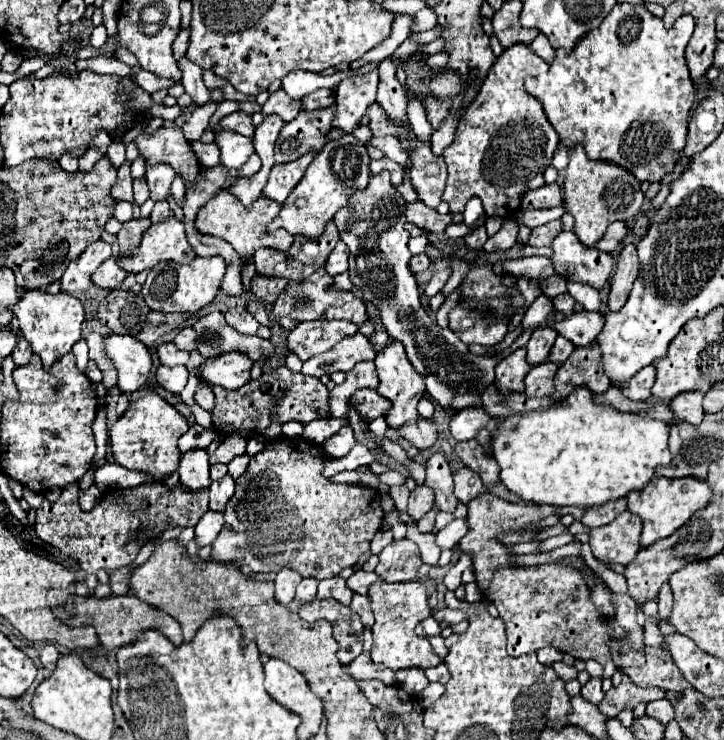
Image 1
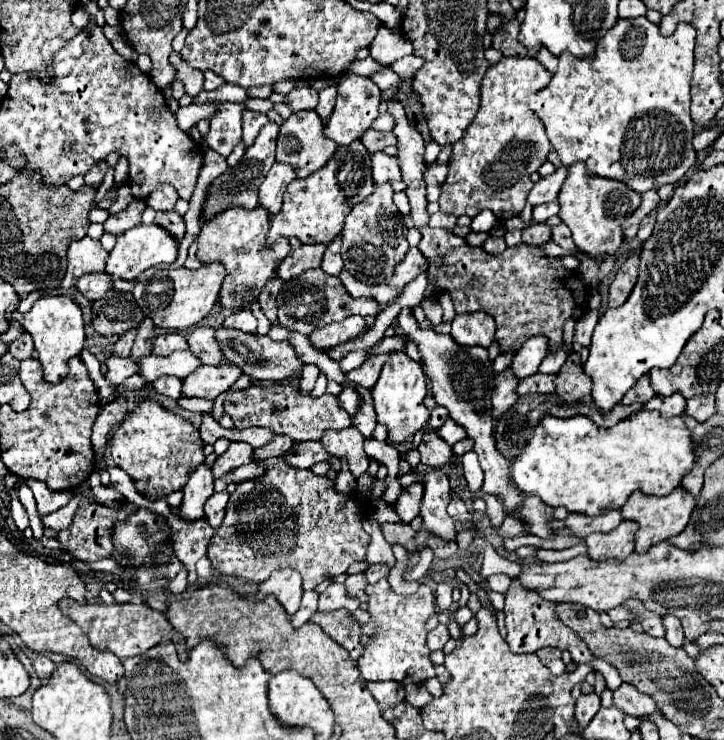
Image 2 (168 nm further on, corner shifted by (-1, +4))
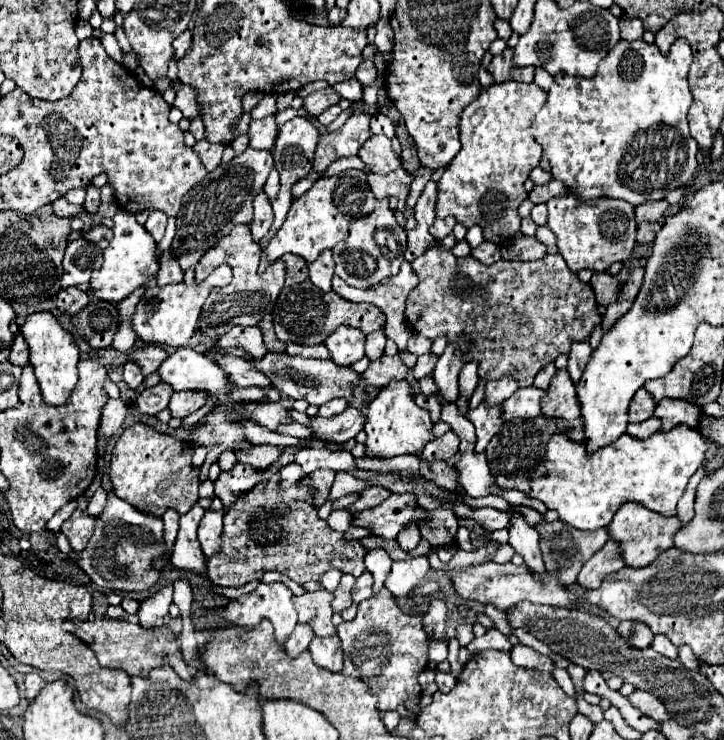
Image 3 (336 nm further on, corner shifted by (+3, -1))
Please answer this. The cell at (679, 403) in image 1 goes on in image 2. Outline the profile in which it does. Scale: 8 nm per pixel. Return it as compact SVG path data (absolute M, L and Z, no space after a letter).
M675 392L671 396L655 396L651 402L645 404L647 410L659 410L663 418L675 418L685 412L685 398Z

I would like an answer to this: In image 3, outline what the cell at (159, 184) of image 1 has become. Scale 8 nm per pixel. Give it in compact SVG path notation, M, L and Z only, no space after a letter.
M151 211L149 219L147 219L147 223L143 227L155 239L155 243L159 243L161 237L163 237L163 233L165 233L165 225L167 225L167 215L159 213L159 211Z

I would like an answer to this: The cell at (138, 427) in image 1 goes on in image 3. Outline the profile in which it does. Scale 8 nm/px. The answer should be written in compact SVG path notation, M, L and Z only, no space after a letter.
M143 423L127 427L117 439L111 453L109 477L113 493L119 499L153 517L163 517L167 509L185 515L199 499L199 471L191 467L191 457L183 453L183 441L163 435Z

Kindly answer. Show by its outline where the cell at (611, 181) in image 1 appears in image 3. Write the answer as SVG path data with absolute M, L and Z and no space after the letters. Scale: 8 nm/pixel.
M567 193L565 197L551 199L547 209L547 227L555 233L559 255L573 273L579 273L581 269L607 271L611 263L631 257L637 231L633 205L607 197L599 201L579 201L573 193Z

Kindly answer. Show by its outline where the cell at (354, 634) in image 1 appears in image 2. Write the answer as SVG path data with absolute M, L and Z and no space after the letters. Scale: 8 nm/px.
M345 608L333 610L333 612L315 612L311 616L311 622L319 624L337 644L341 644L353 660L357 660L363 654L361 644L361 622L351 618L351 612Z

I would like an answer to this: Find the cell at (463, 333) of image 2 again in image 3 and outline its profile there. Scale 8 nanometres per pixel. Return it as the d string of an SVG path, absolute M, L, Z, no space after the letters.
M447 345L445 353L439 357L435 369L433 369L433 377L435 383L439 387L439 395L443 397L445 403L455 403L459 389L457 389L457 375L463 367L463 361L459 361L459 353L455 353L455 349L451 349L451 345Z

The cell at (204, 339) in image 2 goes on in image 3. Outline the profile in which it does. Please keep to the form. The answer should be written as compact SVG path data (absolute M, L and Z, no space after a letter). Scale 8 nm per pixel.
M225 355L225 357L219 357L215 363L221 365L221 367L229 373L231 381L235 381L235 385L239 385L239 387L251 387L251 385L269 387L269 385L273 383L267 375L263 375L261 371L257 371L257 369L255 369L247 359L243 359L243 357Z

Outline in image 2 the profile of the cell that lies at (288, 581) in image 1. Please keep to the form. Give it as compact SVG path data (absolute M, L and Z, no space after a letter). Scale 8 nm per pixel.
M285 568L285 570L275 570L265 582L259 584L259 594L273 594L279 598L283 608L287 610L289 616L293 616L299 608L301 602L301 574L297 570Z

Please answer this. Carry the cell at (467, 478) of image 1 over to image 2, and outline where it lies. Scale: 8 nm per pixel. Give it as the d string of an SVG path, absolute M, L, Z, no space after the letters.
M481 488L475 490L475 492L471 492L471 500L473 500L473 498L483 498L485 504L487 504L487 516L491 518L491 524L493 524L495 528L501 526L501 522L503 522L503 518L505 518L505 512L503 512L501 502L499 502L495 496L483 492Z

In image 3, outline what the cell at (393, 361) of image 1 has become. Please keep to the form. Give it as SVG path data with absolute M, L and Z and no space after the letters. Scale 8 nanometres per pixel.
M391 381L391 385L385 385L379 391L379 397L375 397L375 401L371 401L371 405L367 407L367 421L365 421L365 433L367 433L367 441L365 441L365 455L367 457L397 457L397 455L419 455L423 451L423 447L433 441L433 421L431 415L427 413L427 409L421 409L415 405L413 397L411 397L411 385L407 381Z

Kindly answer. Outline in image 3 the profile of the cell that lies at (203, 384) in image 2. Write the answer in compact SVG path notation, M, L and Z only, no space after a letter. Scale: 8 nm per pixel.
M173 393L171 403L169 403L169 411L171 411L171 417L183 419L203 405L205 405L203 393Z

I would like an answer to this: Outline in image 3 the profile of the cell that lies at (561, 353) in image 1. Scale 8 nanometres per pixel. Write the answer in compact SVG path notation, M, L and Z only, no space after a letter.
M551 363L551 365L547 365L547 367L543 367L539 373L537 373L537 377L535 377L535 387L537 389L547 389L547 385L549 385L549 381L551 381L551 377L555 375L555 365Z

